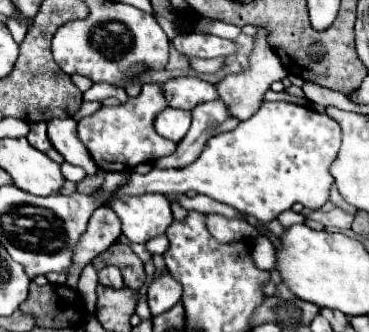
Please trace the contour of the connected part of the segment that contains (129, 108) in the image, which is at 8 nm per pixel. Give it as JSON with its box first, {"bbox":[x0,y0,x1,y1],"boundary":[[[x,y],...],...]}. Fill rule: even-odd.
{"bbox":[79,84,177,172],"boundary":[[[143,84],[137,98],[129,98],[119,106],[101,106],[95,114],[79,120],[79,138],[101,170],[123,172],[125,168],[135,168],[141,162],[153,162],[175,152],[177,144],[159,136],[153,126],[157,114],[168,106],[161,93],[160,85]]]}

